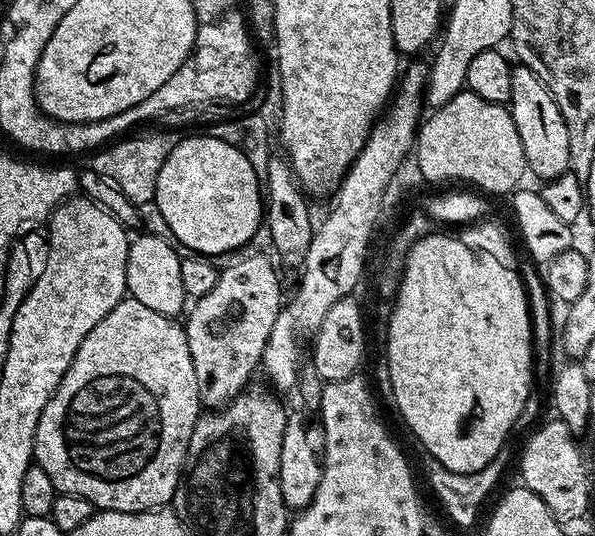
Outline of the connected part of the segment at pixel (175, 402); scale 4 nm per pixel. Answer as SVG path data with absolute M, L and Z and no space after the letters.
M127 296L80 343L80 351L72 359L72 367L60 379L60 387L48 399L44 411L40 415L40 423L36 423L36 439L34 440L34 460L44 467L44 472L52 478L52 483L58 488L59 494L80 495L80 499L88 499L95 510L120 511L121 513L149 513L151 509L161 509L169 506L178 490L178 482L182 479L182 464L188 451L188 439L192 439L192 431L200 416L198 400L198 384L196 370L192 368L192 355L188 351L188 339L185 328L175 318L160 315L160 311L152 311L152 307L144 307L135 297Z

